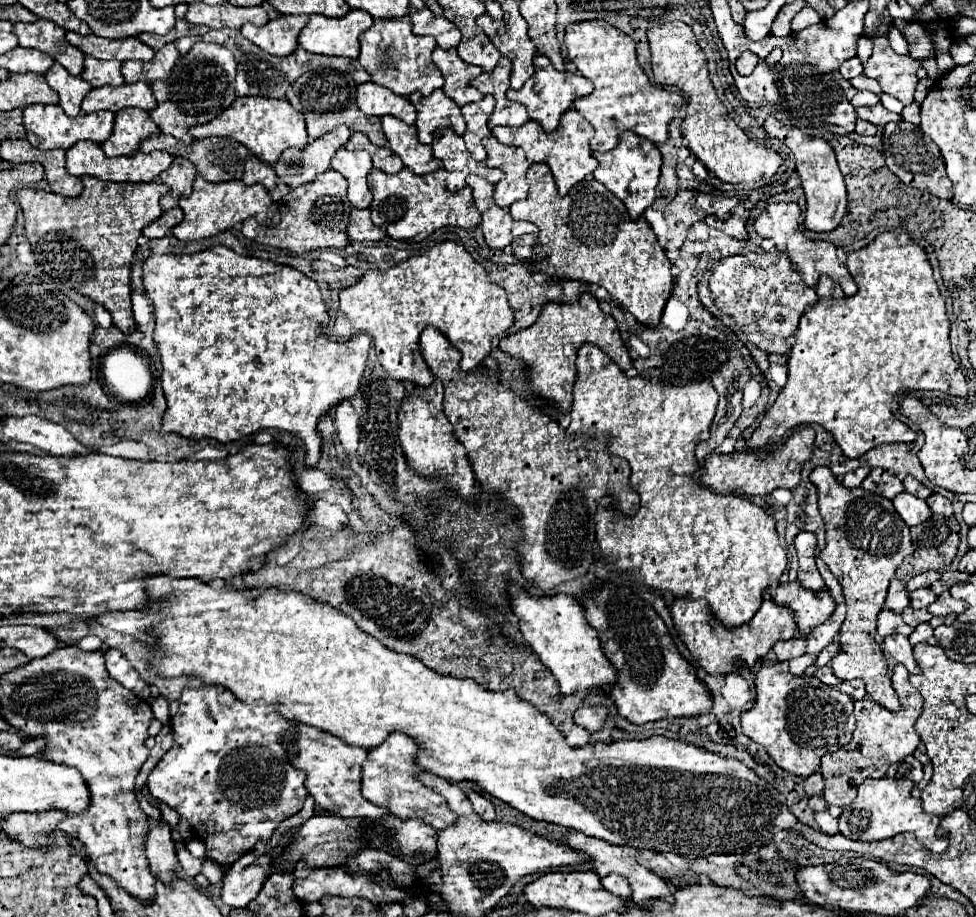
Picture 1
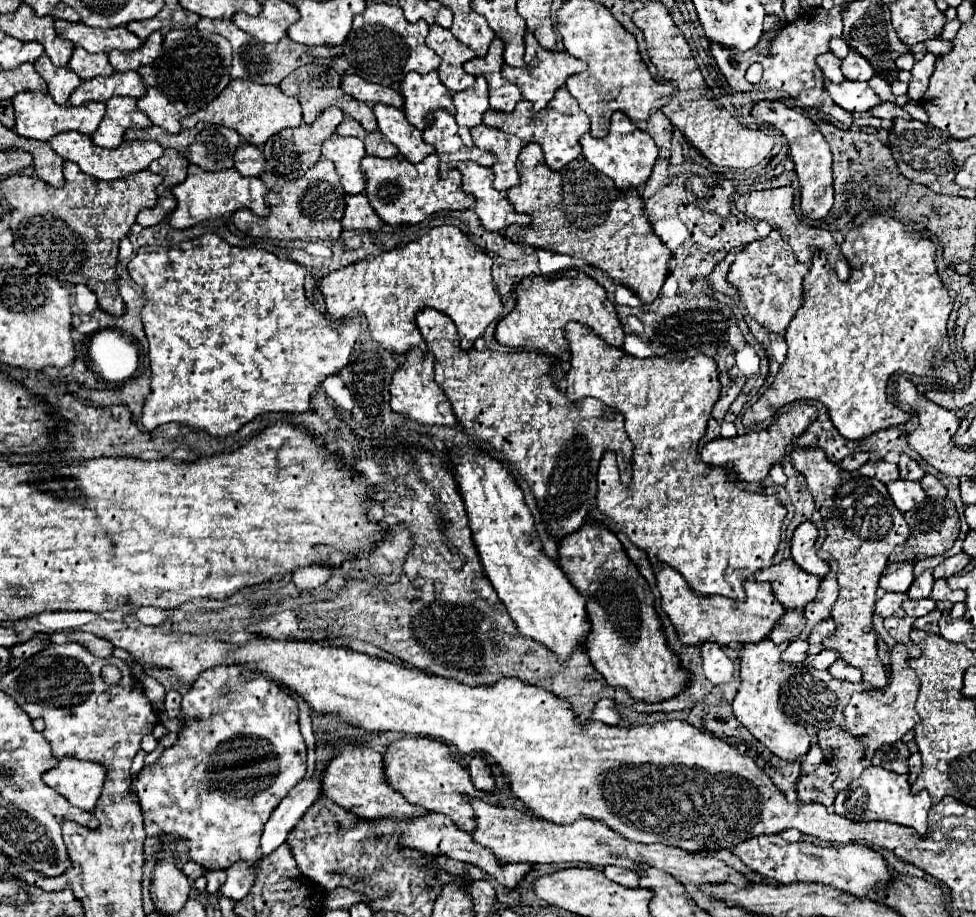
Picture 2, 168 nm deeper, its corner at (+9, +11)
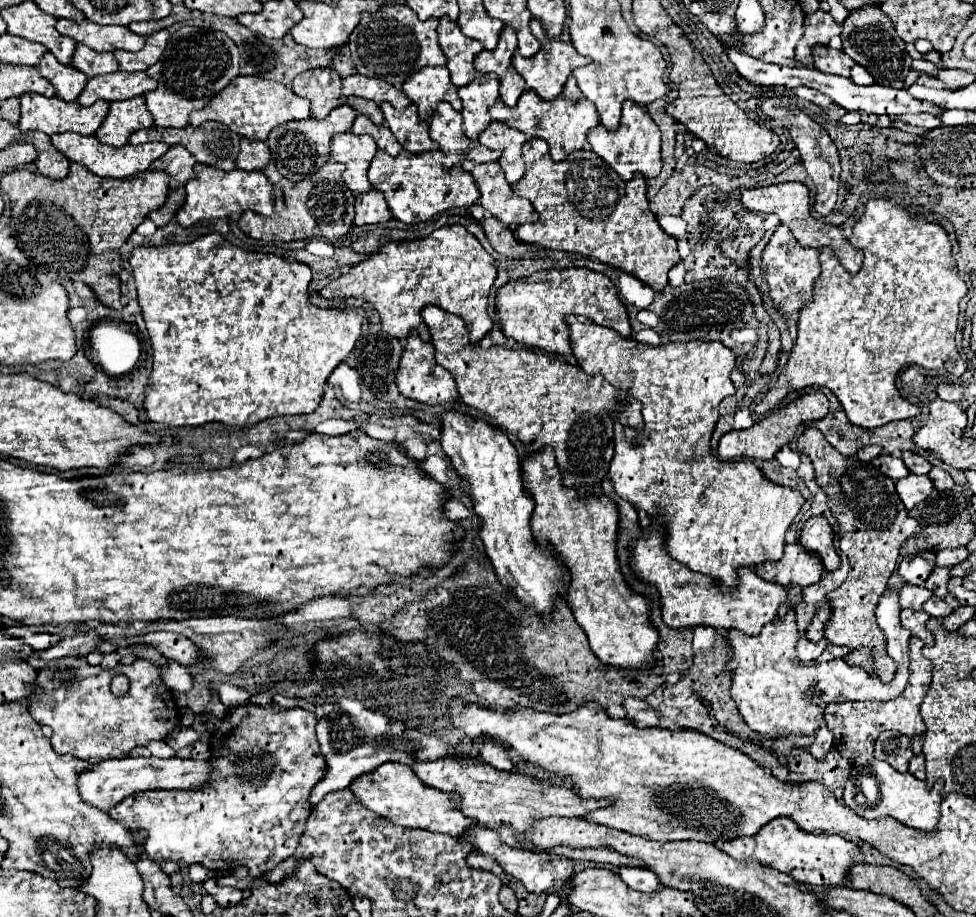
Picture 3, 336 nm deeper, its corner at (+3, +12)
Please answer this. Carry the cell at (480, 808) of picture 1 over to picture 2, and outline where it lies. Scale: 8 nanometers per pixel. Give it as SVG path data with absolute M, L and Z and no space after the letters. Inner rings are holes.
M476 754L468 765L471 780L476 788L479 790L486 790L492 792L495 788L495 781L489 762L482 754Z

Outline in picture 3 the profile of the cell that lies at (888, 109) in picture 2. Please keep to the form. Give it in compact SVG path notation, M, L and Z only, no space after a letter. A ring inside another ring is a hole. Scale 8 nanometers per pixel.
M918 113L918 115L902 115L898 117L902 119L904 123L910 123L910 125L916 125L916 127L922 127L922 129L934 129L934 127L940 127L940 121L936 117L932 117L930 113Z

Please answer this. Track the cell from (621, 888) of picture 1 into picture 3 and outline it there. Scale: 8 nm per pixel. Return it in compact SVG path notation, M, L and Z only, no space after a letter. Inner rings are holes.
M622 867L618 871L618 875L628 887L632 887L636 891L656 891L656 889L660 889L658 877L648 867Z

